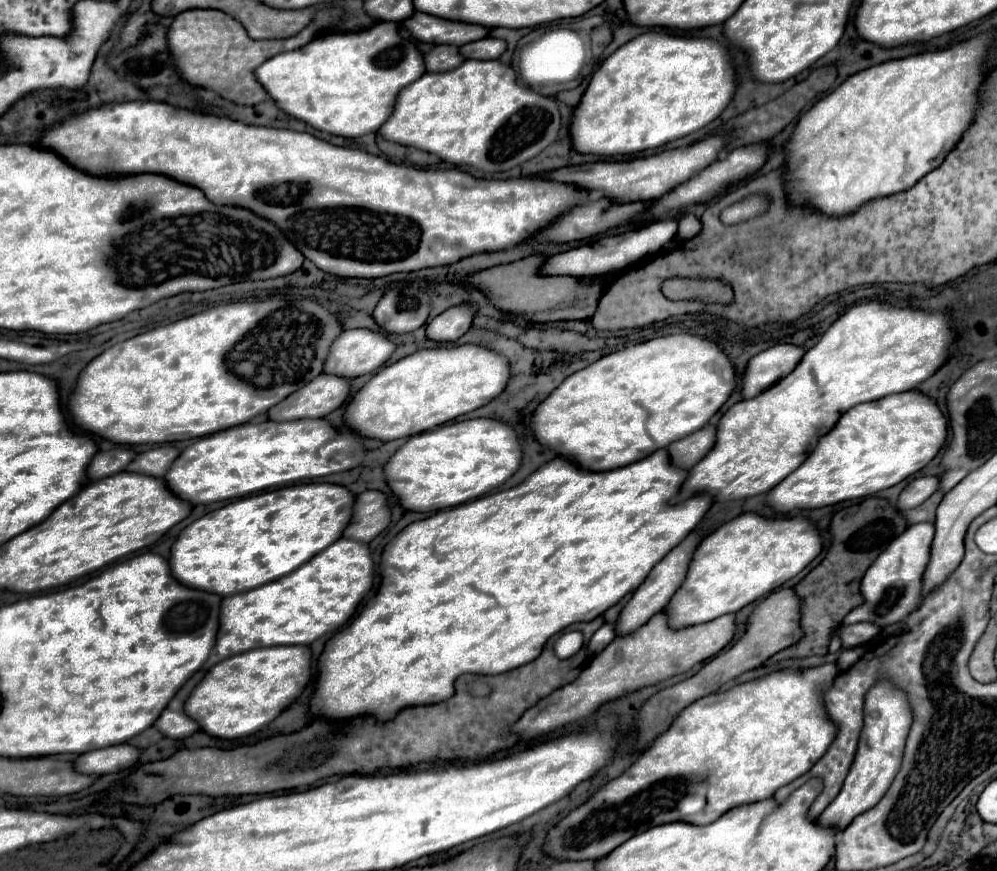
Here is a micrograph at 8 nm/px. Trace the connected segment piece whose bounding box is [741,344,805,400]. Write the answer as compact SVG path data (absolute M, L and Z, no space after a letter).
M777 344L773 348L767 348L753 356L747 362L743 382L741 382L741 398L753 398L761 394L763 390L771 388L775 382L785 378L799 360L803 358L805 350L793 344Z

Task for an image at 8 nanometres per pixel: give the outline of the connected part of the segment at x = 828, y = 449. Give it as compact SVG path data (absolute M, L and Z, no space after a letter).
M893 394L885 396L877 402L865 402L861 406L855 406L853 410L845 412L841 416L841 422L825 436L817 446L813 448L813 454L805 458L805 462L785 478L785 482L777 484L767 494L767 504L781 516L791 514L795 510L815 510L823 506L833 506L845 500L857 500L857 498L869 498L877 494L879 490L891 488L905 480L907 476L919 472L927 462L931 462L947 438L947 418L941 414L937 404L919 394Z

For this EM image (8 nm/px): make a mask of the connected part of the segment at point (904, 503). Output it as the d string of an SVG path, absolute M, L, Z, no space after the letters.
M925 476L925 478L917 478L917 480L909 482L907 488L897 498L897 510L899 512L907 512L911 508L917 508L933 492L937 492L937 484L939 484L937 476Z

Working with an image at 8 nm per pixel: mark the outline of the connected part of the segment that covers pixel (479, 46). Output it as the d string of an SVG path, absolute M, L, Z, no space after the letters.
M483 38L471 44L465 44L459 48L459 52L463 54L463 58L471 58L471 60L497 60L503 52L505 52L507 44L503 40L495 40L495 38Z

